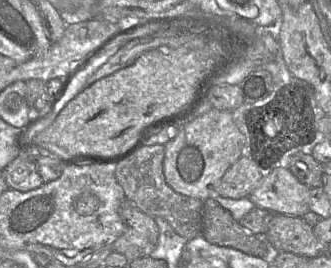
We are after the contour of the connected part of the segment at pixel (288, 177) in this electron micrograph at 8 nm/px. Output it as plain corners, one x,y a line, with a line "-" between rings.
276,168
264,175
248,198
272,214
303,217
310,211
309,189
288,168

